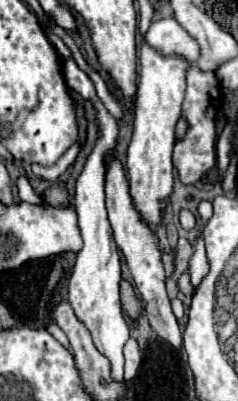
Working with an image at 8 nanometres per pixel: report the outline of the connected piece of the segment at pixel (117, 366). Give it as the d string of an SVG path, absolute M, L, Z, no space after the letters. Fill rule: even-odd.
M70 59L64 61L64 79L66 85L70 89L74 89L76 93L80 93L80 97L84 101L92 101L92 107L96 111L94 119L98 125L98 139L96 145L92 147L86 165L76 181L76 195L74 195L74 207L78 213L78 227L82 231L82 239L84 239L84 247L76 257L76 265L72 269L70 281L68 281L68 303L74 309L74 315L80 323L86 325L88 333L92 335L92 341L96 345L96 349L108 357L110 361L110 377L112 381L124 383L124 355L122 355L122 347L130 337L128 331L128 319L122 311L120 305L120 257L118 257L118 247L112 235L112 227L108 221L108 213L106 213L106 205L104 205L104 181L106 181L106 157L110 151L116 149L118 145L118 121L108 113L108 109L104 107L104 103L98 99L96 95L96 87L92 83L92 79L78 69L78 65Z

